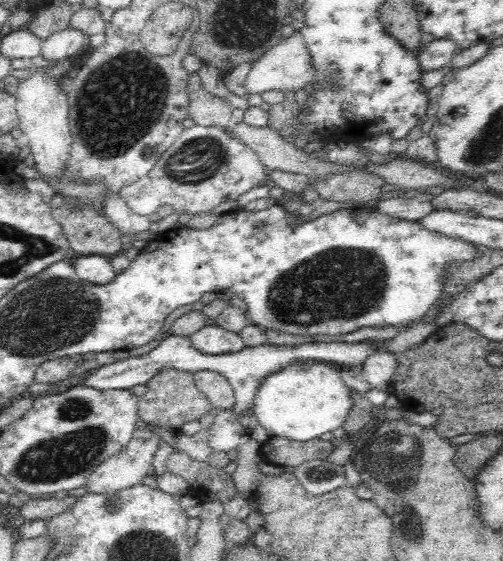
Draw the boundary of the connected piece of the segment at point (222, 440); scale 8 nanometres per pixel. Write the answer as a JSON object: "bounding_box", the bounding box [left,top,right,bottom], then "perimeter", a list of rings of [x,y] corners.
{"bounding_box":[208,410,247,452],"perimeter":[[[218,410],[210,427],[208,443],[212,452],[225,452],[237,449],[243,438],[247,436],[246,429],[232,410]]]}

